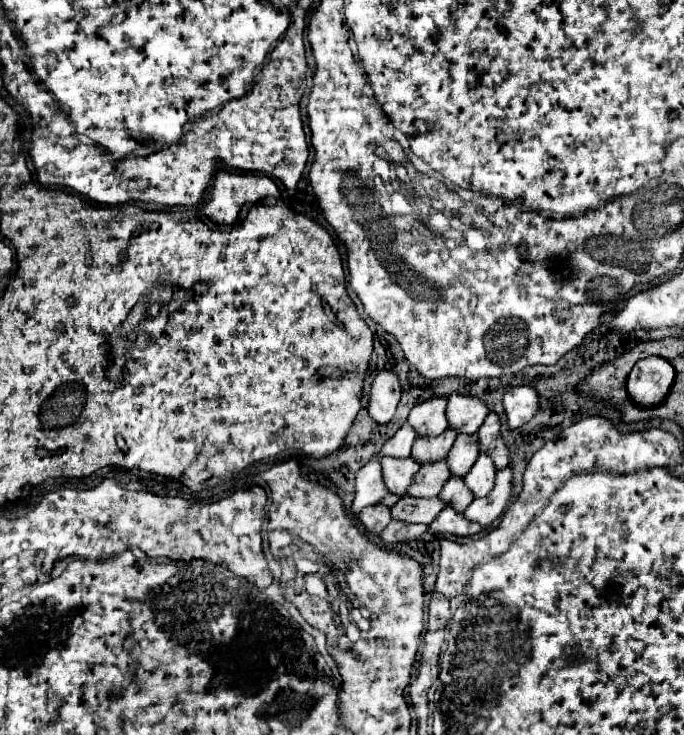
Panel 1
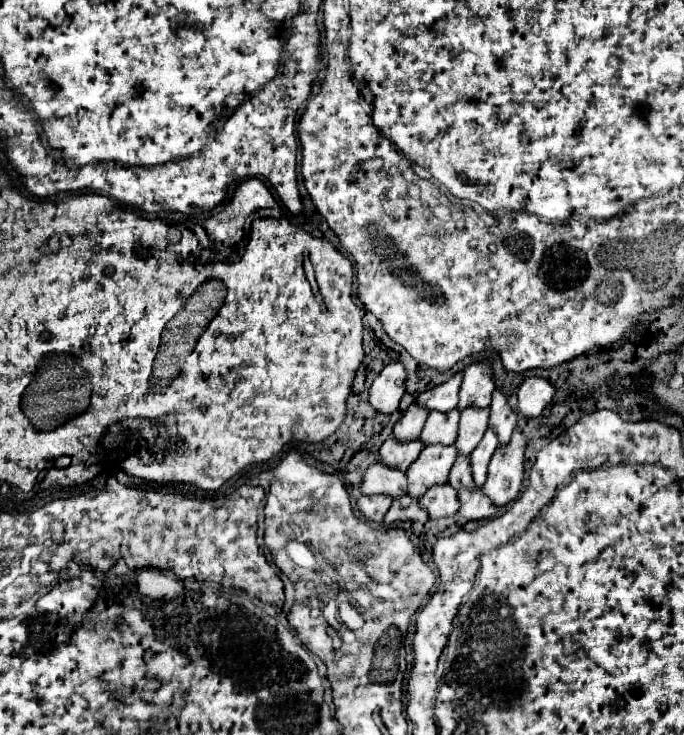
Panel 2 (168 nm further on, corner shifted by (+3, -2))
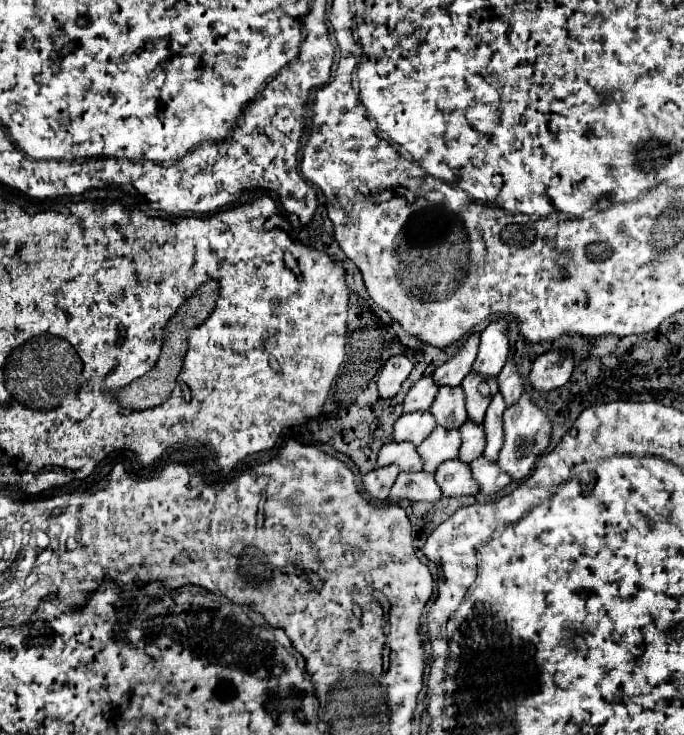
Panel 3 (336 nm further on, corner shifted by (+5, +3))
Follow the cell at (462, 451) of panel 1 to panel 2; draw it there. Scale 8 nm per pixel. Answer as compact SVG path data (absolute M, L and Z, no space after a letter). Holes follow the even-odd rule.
M465 408L461 412L459 420L459 434L455 440L455 448L461 456L469 456L473 448L481 442L485 430L487 430L487 418L489 418L489 408L477 410L477 408Z

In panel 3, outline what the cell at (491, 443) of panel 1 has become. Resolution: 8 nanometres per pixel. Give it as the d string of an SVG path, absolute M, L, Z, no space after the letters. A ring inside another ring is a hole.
M509 355L505 367L501 369L501 373L497 377L497 381L499 381L499 391L503 393L507 407L511 407L523 393L523 379L519 375L519 369L517 369L513 355Z

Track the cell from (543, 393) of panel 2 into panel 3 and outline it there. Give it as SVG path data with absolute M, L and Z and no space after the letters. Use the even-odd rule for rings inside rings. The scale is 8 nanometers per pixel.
M553 349L537 357L537 361L533 363L529 381L537 391L551 391L551 389L563 387L569 381L573 367L575 367L575 361L569 351Z

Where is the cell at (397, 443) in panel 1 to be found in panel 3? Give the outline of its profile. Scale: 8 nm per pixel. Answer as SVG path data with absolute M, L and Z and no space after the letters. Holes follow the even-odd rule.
M425 375L419 379L407 393L403 401L403 411L427 411L439 391L439 385L435 383L433 375Z

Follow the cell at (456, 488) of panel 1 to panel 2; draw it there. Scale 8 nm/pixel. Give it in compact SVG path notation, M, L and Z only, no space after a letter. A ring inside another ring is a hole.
M457 456L451 472L449 472L449 484L453 484L453 488L461 490L461 488L473 488L473 478L471 478L471 468L469 468L469 458Z

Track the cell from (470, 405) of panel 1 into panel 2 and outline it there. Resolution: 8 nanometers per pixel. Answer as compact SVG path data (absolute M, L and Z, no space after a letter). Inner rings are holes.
M471 364L463 372L463 382L459 390L457 408L463 412L465 408L487 408L491 404L491 394L495 390L493 374L485 364Z

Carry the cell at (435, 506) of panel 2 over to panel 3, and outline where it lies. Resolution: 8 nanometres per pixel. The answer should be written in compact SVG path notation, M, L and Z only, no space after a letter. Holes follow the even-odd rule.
M449 459L441 463L435 471L435 479L443 491L443 497L461 497L461 495L477 495L479 483L471 479L469 463L461 459Z

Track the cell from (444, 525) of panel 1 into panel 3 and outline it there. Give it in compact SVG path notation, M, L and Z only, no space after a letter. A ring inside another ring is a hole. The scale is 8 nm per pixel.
M483 455L479 459L475 459L475 463L471 463L471 471L473 471L473 477L477 479L477 483L481 485L481 493L485 493L485 495L501 491L511 483L511 475L507 475L505 471L499 471L499 467L495 467L495 461L487 463L487 459L483 459Z

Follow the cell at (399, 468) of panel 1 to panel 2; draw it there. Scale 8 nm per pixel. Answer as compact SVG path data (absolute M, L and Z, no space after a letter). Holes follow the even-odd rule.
M391 436L383 442L379 454L381 454L383 464L389 464L389 468L401 468L401 472L405 472L417 460L421 450L423 450L421 440L401 444Z

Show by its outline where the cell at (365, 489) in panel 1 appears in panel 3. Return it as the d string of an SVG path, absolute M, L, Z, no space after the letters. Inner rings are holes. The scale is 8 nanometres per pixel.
M389 441L381 451L377 459L377 467L385 467L397 463L403 471L421 471L423 459L417 453L417 447L413 443L393 443Z

